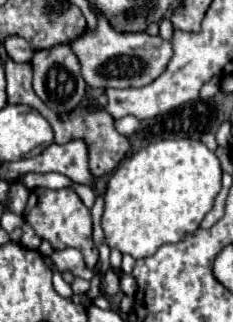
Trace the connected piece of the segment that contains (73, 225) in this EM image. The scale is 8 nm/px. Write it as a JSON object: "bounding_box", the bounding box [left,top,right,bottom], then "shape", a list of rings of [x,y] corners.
{"bounding_box":[25,188,99,270],"shape":[[[33,188],[29,194],[29,202],[25,208],[25,220],[33,226],[39,238],[47,240],[55,250],[65,250],[65,248],[77,248],[81,250],[85,264],[93,270],[97,260],[99,260],[99,250],[91,238],[93,224],[91,224],[91,214],[89,208],[81,202],[81,198],[75,194],[71,188],[63,190],[49,190],[49,188]]]}

